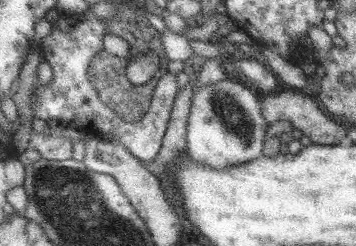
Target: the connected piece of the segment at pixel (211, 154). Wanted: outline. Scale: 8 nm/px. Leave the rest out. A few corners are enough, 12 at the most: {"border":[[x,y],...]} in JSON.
{"border":[[231,79],[204,85],[189,157],[218,170],[263,158],[261,95]]}

